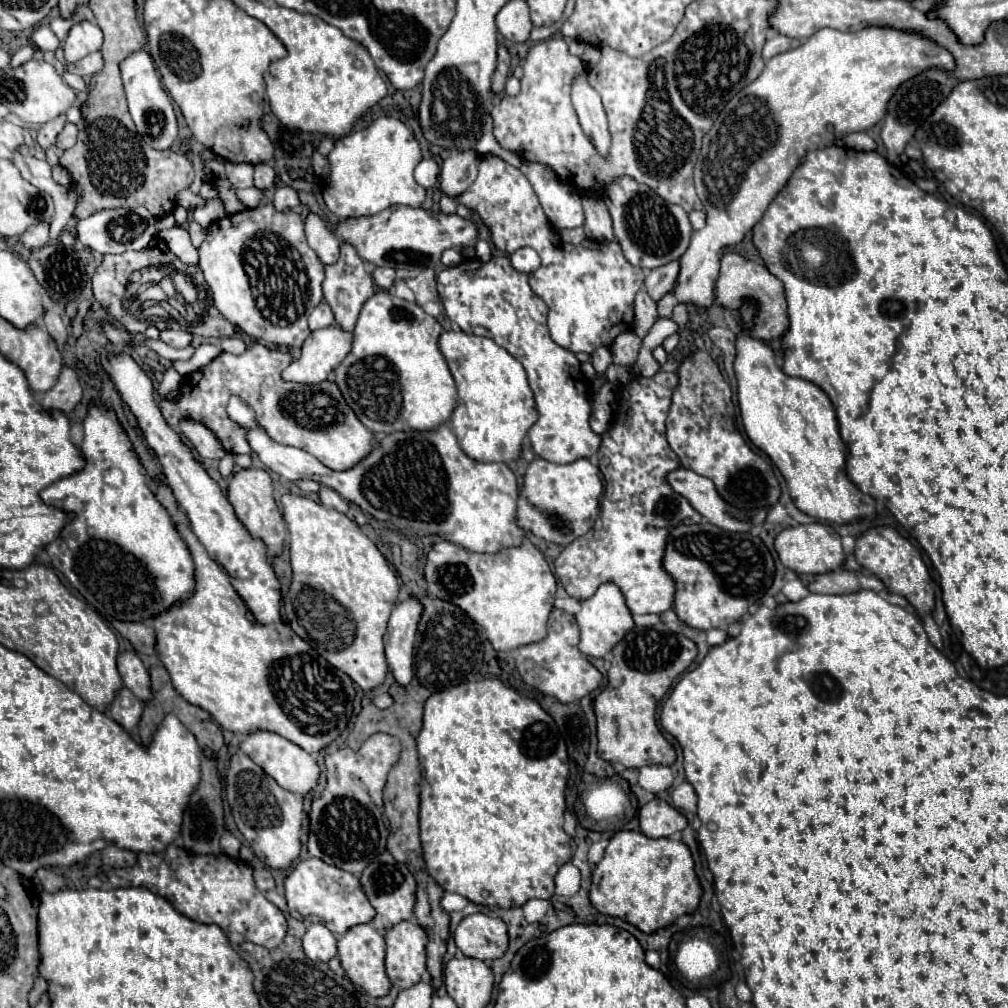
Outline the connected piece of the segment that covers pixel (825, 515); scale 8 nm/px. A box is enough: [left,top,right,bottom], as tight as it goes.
[733,300,875,524]

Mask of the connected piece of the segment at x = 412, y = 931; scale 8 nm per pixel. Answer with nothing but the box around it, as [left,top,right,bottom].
[385,922,427,988]

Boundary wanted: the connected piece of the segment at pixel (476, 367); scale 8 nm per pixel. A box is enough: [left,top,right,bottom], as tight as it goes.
[439,330,537,462]

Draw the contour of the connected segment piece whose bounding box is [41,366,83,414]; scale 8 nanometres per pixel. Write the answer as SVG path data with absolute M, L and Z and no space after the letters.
M65 366L59 374L57 384L43 394L41 406L47 410L63 410L65 414L69 414L79 404L81 396L83 390L79 386L77 372L71 366Z

